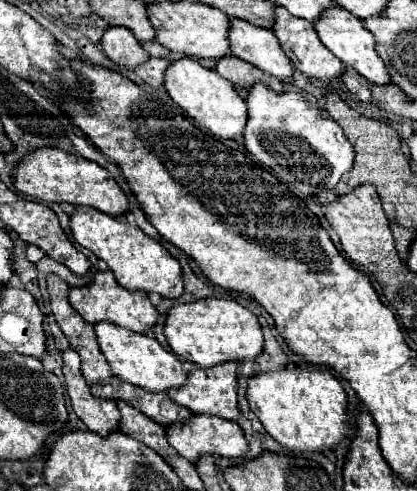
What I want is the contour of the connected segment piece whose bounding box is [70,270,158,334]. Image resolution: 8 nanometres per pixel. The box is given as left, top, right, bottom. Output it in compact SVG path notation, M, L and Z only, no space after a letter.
M110 270L96 274L96 278L82 288L72 288L70 290L70 304L74 306L74 310L90 324L98 324L98 322L110 322L116 324L118 328L126 328L132 332L142 332L142 334L150 334L158 322L158 310L152 306L148 294L132 294L128 290L124 290L114 274Z

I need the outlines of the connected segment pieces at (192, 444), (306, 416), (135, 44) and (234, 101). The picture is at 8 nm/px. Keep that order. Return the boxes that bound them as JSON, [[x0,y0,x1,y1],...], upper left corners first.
[[166,414,248,464],[248,368,350,452],[100,26,150,68],[164,58,246,140]]

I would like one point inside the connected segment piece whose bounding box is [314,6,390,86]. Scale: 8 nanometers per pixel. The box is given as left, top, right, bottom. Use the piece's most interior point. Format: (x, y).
(343, 34)

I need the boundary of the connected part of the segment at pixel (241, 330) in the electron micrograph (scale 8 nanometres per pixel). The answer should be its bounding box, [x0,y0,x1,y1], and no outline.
[164,298,264,368]

